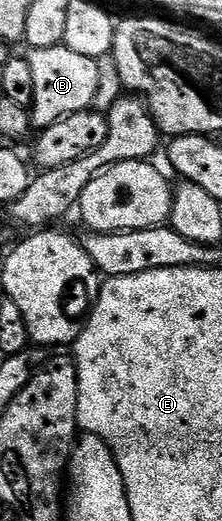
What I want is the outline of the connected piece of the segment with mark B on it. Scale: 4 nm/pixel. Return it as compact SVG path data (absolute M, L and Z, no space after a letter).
M65 45L35 47L28 58L32 65L32 86L36 88L34 106L30 108L30 122L35 128L50 127L64 117L93 108L96 91L100 89L96 59L84 57L84 53L72 53Z

